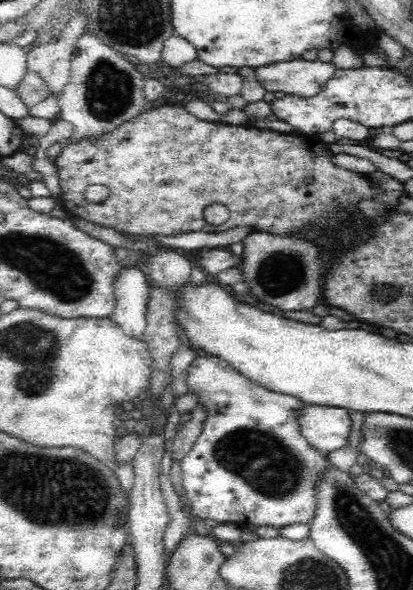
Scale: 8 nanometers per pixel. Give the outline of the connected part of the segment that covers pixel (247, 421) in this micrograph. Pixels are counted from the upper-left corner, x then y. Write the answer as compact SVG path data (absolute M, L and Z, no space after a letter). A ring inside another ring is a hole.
M201 354L194 362L190 363L190 366L187 368L187 392L193 392L193 394L197 396L197 402L201 404L207 412L201 435L194 442L192 450L190 450L180 462L183 489L188 499L192 516L198 516L200 520L212 518L212 520L216 520L218 523L236 523L243 529L256 528L257 526L273 526L279 529L289 524L310 524L315 515L316 486L318 486L318 482L320 482L321 474L332 464L328 461L328 458L323 457L322 452L310 446L300 432L297 416L304 406L304 403L295 396L272 392L270 389L246 378L235 368L232 368L228 363L224 362L224 360L205 354Z

